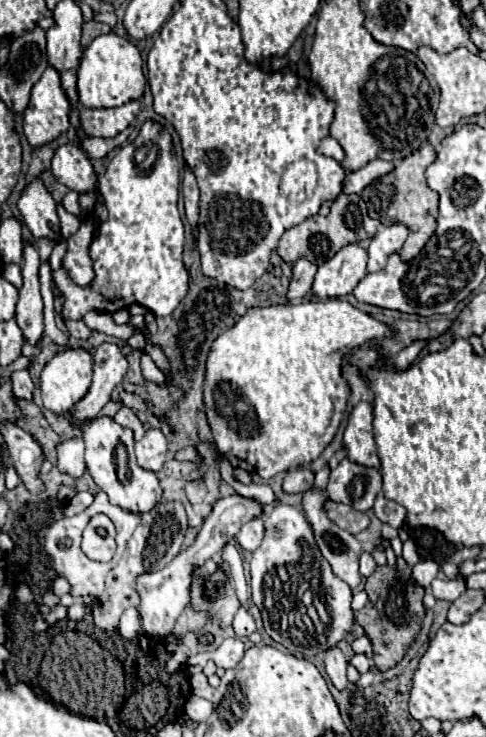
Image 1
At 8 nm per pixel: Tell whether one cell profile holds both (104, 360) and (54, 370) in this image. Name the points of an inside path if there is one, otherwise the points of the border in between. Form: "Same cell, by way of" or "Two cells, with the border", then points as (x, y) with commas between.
Two cells, with the border (73, 422), (74, 410), (77, 408), (78, 402), (87, 396), (91, 388), (94, 363), (93, 351)

